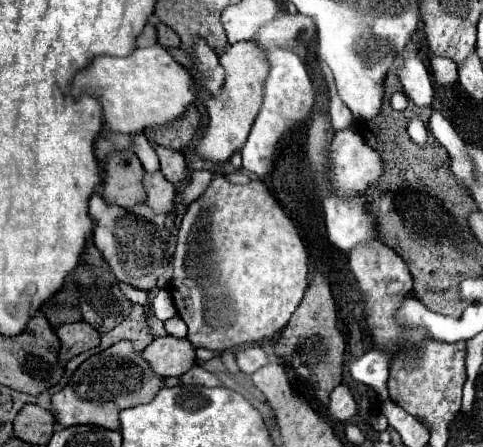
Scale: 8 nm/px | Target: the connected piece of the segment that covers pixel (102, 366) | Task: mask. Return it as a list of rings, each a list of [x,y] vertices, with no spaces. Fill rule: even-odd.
[[[121,341],[97,355],[91,355],[77,367],[73,381],[51,395],[55,423],[61,427],[99,425],[105,429],[117,429],[117,415],[121,409],[149,403],[159,389],[161,377],[149,369],[149,363],[137,351],[133,351],[129,341]]]

